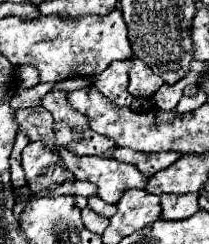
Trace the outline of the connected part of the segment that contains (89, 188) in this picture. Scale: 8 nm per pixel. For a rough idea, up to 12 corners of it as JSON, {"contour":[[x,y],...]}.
{"contour":[[28,143],[22,167],[34,197],[96,195],[42,143]]}

